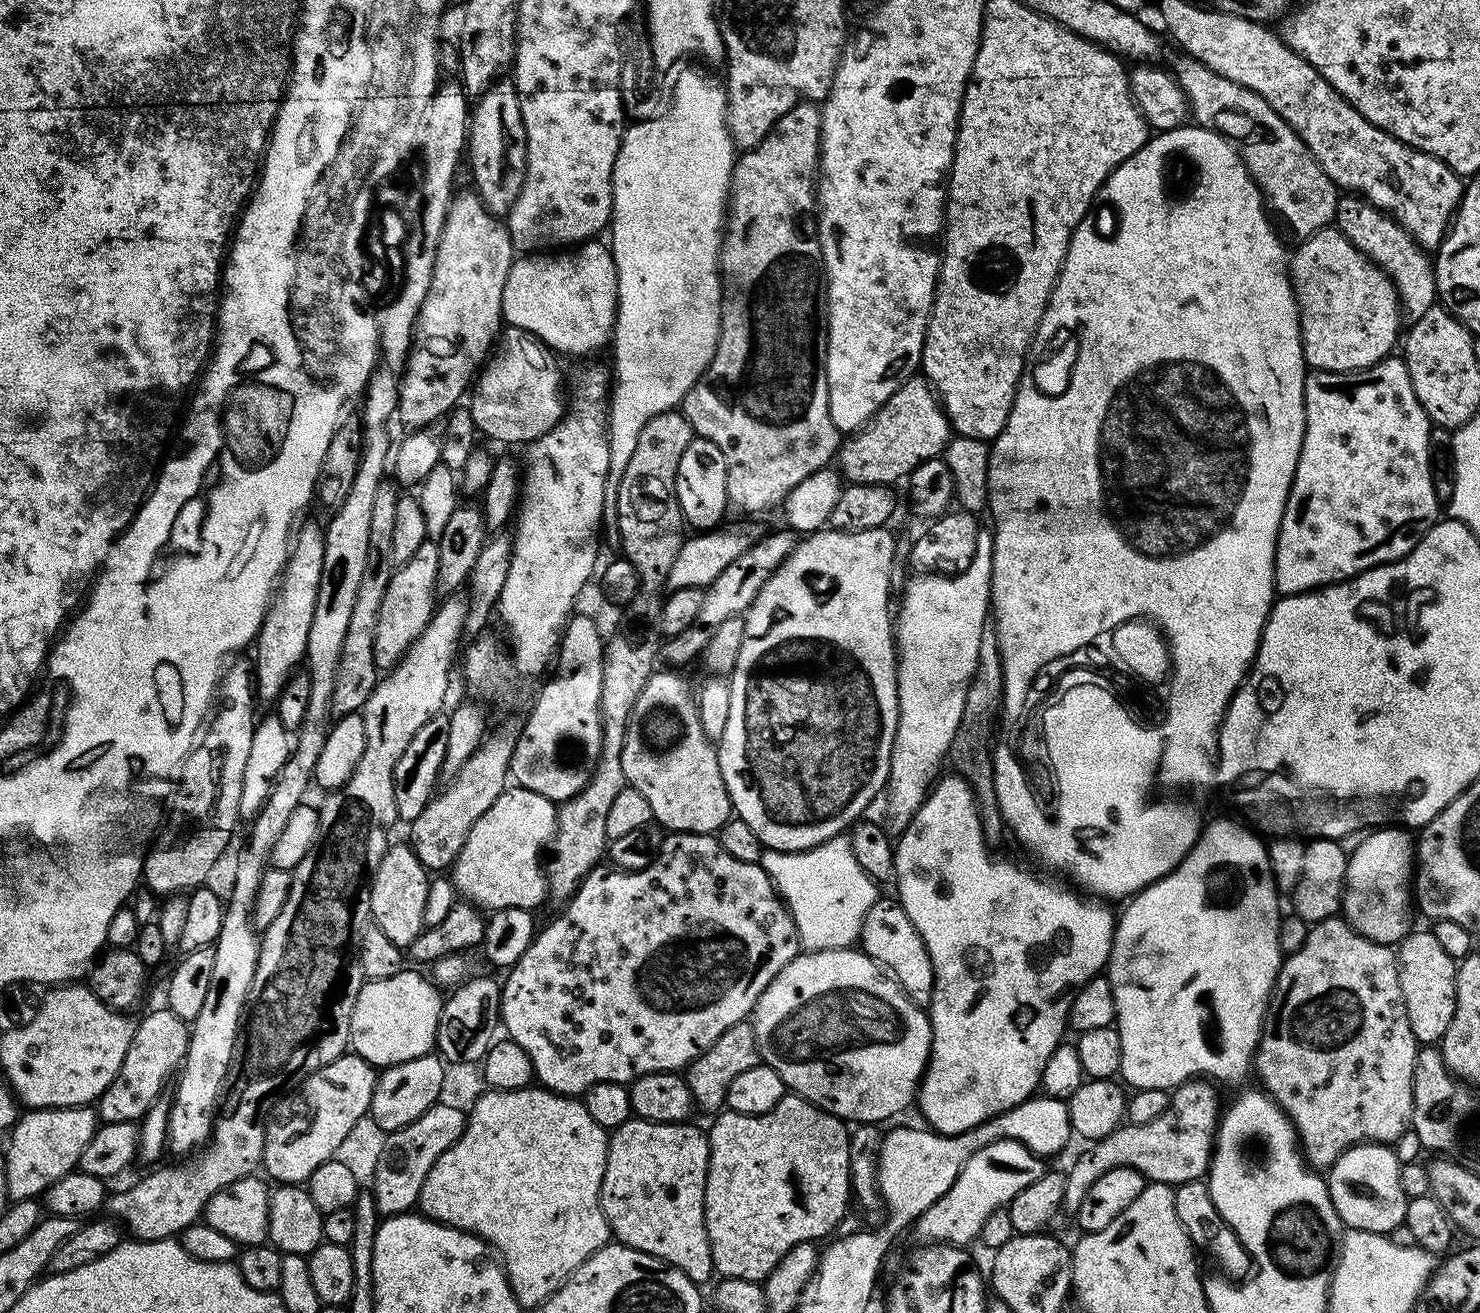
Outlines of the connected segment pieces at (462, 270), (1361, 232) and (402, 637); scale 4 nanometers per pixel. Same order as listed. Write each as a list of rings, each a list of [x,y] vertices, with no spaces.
[[[457,191],[452,197],[452,205],[448,207],[448,217],[442,230],[442,238],[438,242],[438,254],[434,258],[434,278],[430,278],[430,294],[426,294],[426,302],[422,302],[420,316],[416,320],[416,331],[412,338],[412,352],[408,356],[408,365],[404,367],[404,374],[400,378],[400,401],[396,407],[398,420],[405,424],[405,429],[415,430],[424,428],[427,424],[435,424],[460,400],[460,395],[469,391],[474,377],[479,373],[486,357],[494,347],[494,341],[502,328],[502,290],[506,286],[508,271],[514,259],[514,249],[510,242],[508,225],[503,219],[498,218],[497,213],[490,211],[485,206],[475,191]]]
[[[1344,194],[1336,201],[1336,219],[1334,227],[1349,240],[1360,253],[1372,263],[1378,266],[1390,278],[1390,282],[1396,291],[1396,297],[1400,299],[1400,315],[1405,325],[1411,326],[1426,314],[1426,310],[1437,307],[1436,295],[1436,266],[1433,257],[1421,246],[1414,237],[1409,234],[1393,216],[1374,207],[1369,201],[1355,194]]]
[[[425,542],[420,545],[420,549],[412,556],[403,561],[404,564],[388,580],[388,585],[382,588],[384,597],[382,598],[382,610],[378,614],[378,630],[376,631],[376,662],[381,669],[388,670],[400,660],[402,656],[411,648],[413,642],[420,637],[424,627],[432,621],[434,603],[432,599],[437,599],[436,575],[438,574],[438,550],[431,543]]]

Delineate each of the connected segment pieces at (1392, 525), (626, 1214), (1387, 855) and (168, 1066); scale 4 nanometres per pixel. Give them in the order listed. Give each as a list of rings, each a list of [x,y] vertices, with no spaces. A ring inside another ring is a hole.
[[[1393,354],[1386,360],[1379,360],[1369,368],[1359,368],[1356,372],[1309,371],[1304,378],[1304,441],[1300,447],[1300,457],[1296,463],[1296,474],[1292,477],[1292,491],[1288,494],[1288,505],[1280,523],[1280,533],[1276,539],[1276,578],[1275,591],[1285,596],[1301,595],[1351,579],[1369,568],[1404,559],[1424,536],[1437,523],[1442,512],[1442,504],[1436,501],[1436,488],[1432,485],[1432,468],[1428,465],[1428,428],[1430,421],[1422,410],[1414,394],[1410,374],[1404,369],[1404,361]]]
[[[630,1118],[622,1126],[611,1129],[608,1137],[608,1153],[606,1154],[606,1170],[600,1187],[600,1211],[603,1219],[608,1219],[612,1232],[617,1241],[626,1244],[632,1249],[644,1251],[645,1253],[660,1259],[667,1265],[677,1267],[685,1272],[693,1272],[702,1266],[704,1260],[704,1243],[707,1241],[706,1222],[704,1221],[704,1195],[706,1194],[706,1174],[708,1173],[708,1137],[705,1129],[695,1128],[692,1122],[683,1124],[660,1124],[656,1120],[645,1120],[643,1118]]]
[[[1395,827],[1380,828],[1370,833],[1356,849],[1351,849],[1342,889],[1343,919],[1355,932],[1381,946],[1399,945],[1405,939],[1408,900],[1410,904],[1410,889],[1414,884],[1414,840],[1403,827]]]
[[[161,1006],[157,1012],[142,1017],[140,1025],[137,1023],[132,1029],[132,1040],[128,1043],[128,1049],[122,1058],[122,1066],[118,1070],[114,1082],[110,1082],[110,1086],[98,1097],[98,1105],[100,1104],[100,1108],[98,1107],[99,1119],[105,1124],[130,1124],[143,1118],[154,1103],[152,1095],[159,1090],[160,1083],[172,1071],[172,1075],[177,1071],[184,1055],[188,1053],[189,1035],[189,1025],[175,1016],[167,1006]]]

